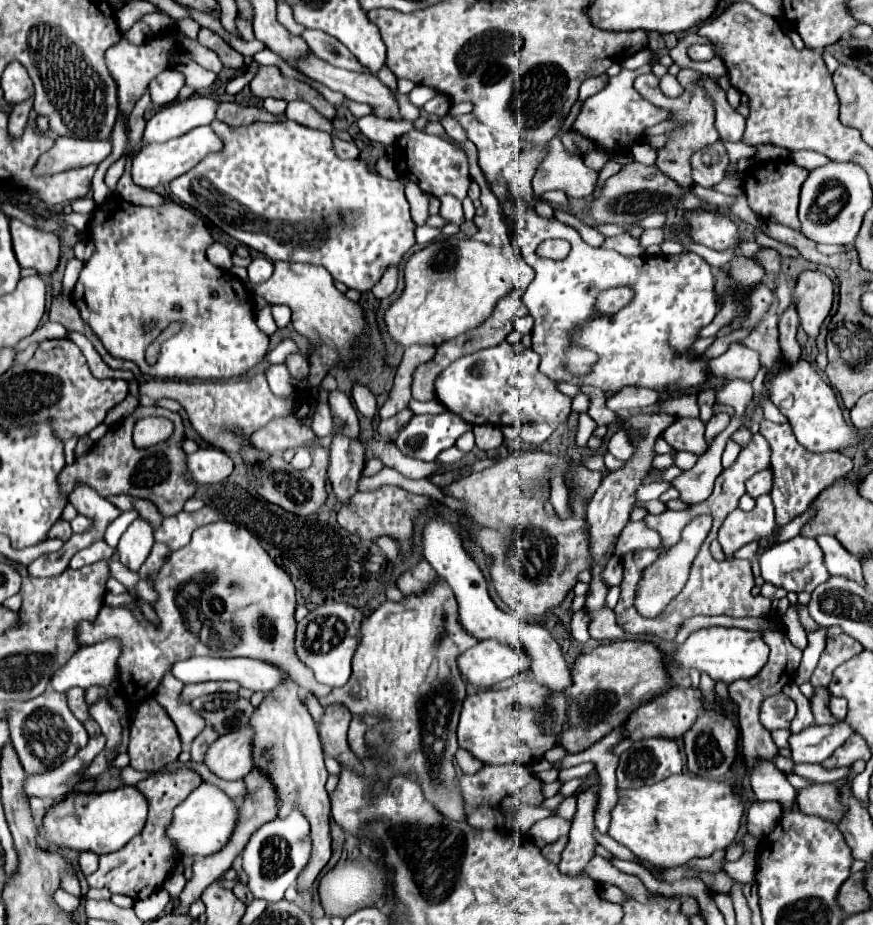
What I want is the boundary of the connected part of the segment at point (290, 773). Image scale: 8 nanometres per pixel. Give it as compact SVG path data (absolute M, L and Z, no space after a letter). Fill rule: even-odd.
M290 678L278 686L274 692L266 692L262 704L254 710L248 726L254 732L254 746L252 746L252 758L254 768L260 772L266 772L268 780L274 784L276 794L280 796L280 808L278 818L286 818L292 808L302 812L306 820L310 822L310 862L302 868L296 880L298 894L304 890L310 890L322 868L328 864L332 848L330 848L330 798L324 788L328 772L324 768L324 756L322 756L322 742L318 738L316 722L312 720L308 708L304 706L302 698L298 696L298 684Z

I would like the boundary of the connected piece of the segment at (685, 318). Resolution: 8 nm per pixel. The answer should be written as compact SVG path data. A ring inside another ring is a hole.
M472 112L470 114L458 114L458 116L454 116L454 120L460 122L466 136L478 146L480 168L482 168L486 180L492 184L492 192L500 200L502 212L506 214L506 218L510 220L510 224L516 230L524 260L536 270L536 278L524 294L524 304L528 308L528 314L534 318L532 350L538 352L542 358L540 360L540 372L546 374L554 382L568 382L568 384L576 384L576 386L594 386L594 388L612 390L612 392L620 392L624 386L642 386L642 388L652 388L656 392L704 392L704 390L718 392L724 386L724 382L716 382L710 376L710 370L708 370L710 360L700 356L700 354L692 354L692 344L698 340L698 330L704 328L706 324L710 324L714 314L718 312L712 266L706 260L702 260L698 254L692 254L692 252L682 252L676 256L636 256L636 258L630 258L630 256L622 256L614 250L588 246L572 226L562 224L554 218L546 220L546 218L538 216L534 210L528 210L528 208L524 208L518 202L508 198L510 194L508 194L506 184L500 184L496 180L498 172L508 162L510 148L512 148L512 144L508 142L506 136L502 136L500 132L492 130L490 126L478 122ZM548 238L566 238L572 244L570 254L564 260L540 258L536 254L536 248L542 240L548 240ZM624 284L630 284L634 288L632 302L610 318L596 318L596 320L588 322L588 316L594 310L596 296L606 288L624 286ZM578 324L582 324L582 332L578 334L580 344L598 354L598 362L596 362L594 370L586 376L572 376L566 370L562 370L562 356L564 356L564 348L568 344L568 334Z

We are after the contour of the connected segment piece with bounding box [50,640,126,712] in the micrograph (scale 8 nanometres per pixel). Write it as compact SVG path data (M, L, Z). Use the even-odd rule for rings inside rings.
M108 640L108 642L100 642L100 644L94 644L94 646L86 646L86 648L80 648L72 658L70 662L66 662L66 666L62 666L62 670L58 670L58 674L54 674L54 678L50 678L50 684L52 684L52 690L56 692L66 692L74 686L78 688L90 688L90 686L104 686L108 690L108 696L110 696L110 702L112 706L116 706L118 710L126 710L126 704L122 700L122 696L118 694L118 684L116 684L116 676L118 676L118 670L116 670L116 660L120 656L120 642L118 640Z

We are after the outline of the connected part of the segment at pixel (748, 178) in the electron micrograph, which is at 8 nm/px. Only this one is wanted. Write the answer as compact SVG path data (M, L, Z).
M790 160L768 162L768 164L762 164L762 168L754 172L748 170L744 176L744 192L748 196L748 206L768 222L776 222L776 224L784 224L784 226L800 230L798 196L800 196L800 186L808 178L808 174L810 172L806 168Z

